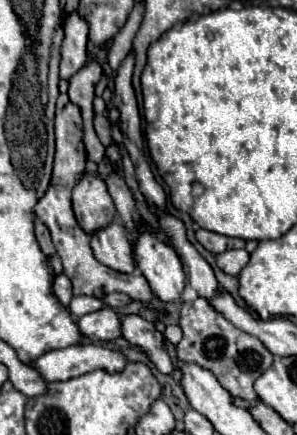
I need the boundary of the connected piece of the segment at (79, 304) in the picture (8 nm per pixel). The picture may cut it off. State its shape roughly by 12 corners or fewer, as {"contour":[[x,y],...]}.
{"contour":[[74,296],[70,312],[76,318],[106,308],[102,298]]}

